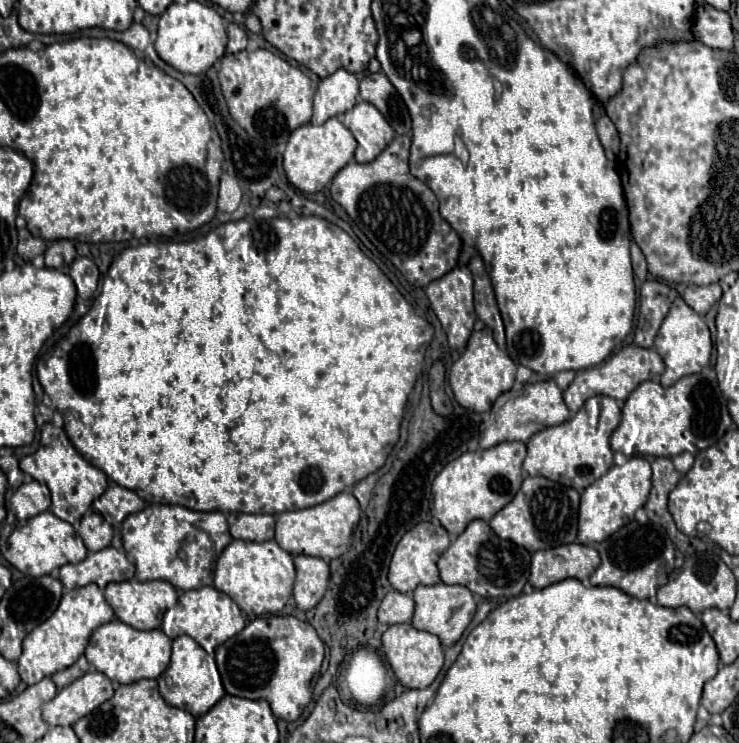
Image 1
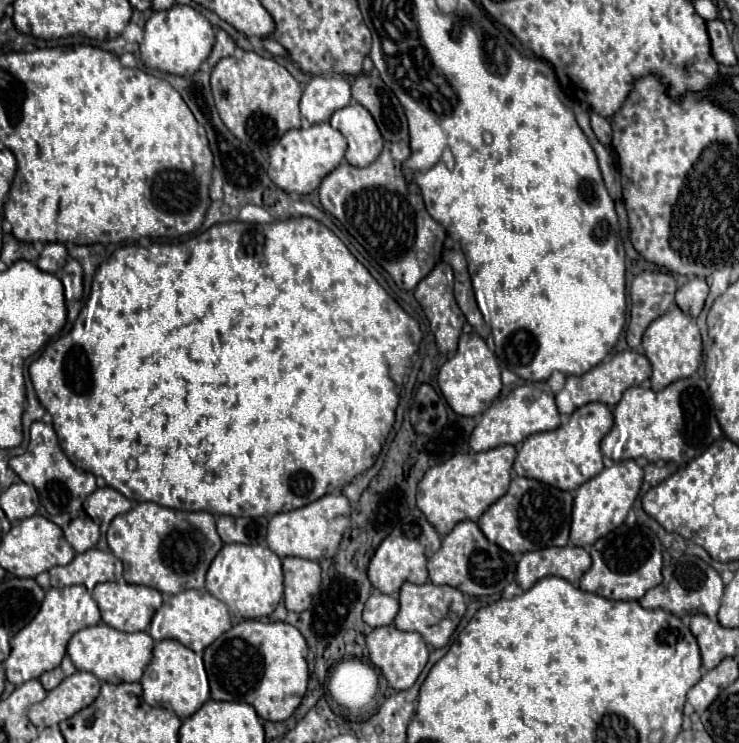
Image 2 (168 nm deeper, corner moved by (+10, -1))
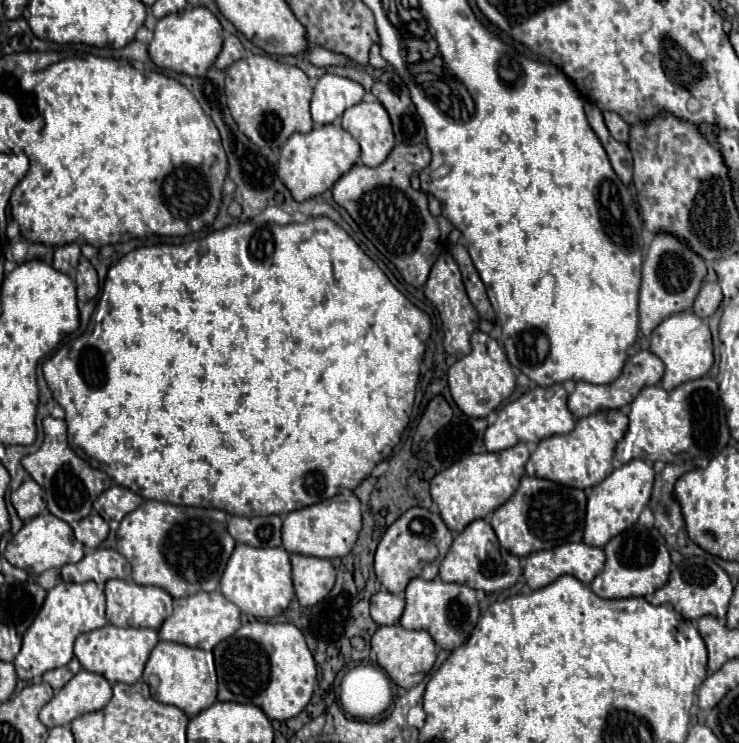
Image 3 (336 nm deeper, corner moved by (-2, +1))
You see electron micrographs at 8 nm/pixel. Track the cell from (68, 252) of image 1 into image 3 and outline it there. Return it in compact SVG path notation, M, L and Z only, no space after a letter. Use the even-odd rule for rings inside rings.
M70 243L70 245L64 245L64 247L56 249L52 265L56 267L56 271L70 275L76 269L78 259L80 259L80 247L76 243Z

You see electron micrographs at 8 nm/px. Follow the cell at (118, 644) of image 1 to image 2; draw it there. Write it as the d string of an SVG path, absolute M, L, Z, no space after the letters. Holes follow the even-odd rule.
M98 623L74 633L68 643L68 655L78 671L94 673L100 681L108 681L114 685L140 681L144 669L152 661L152 649L154 641L148 633L122 633L106 623Z

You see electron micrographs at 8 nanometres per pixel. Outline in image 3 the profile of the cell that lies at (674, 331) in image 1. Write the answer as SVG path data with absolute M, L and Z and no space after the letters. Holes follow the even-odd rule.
M682 311L676 315L670 315L664 319L654 331L650 341L650 351L662 359L666 365L666 373L662 377L662 387L666 391L678 387L680 383L686 383L690 379L704 377L710 367L714 365L714 353L712 353L712 337L708 325L696 317L692 311Z

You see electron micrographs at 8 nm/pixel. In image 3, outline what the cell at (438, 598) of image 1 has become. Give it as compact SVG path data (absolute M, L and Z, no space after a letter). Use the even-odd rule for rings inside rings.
M414 577L406 587L406 609L400 617L400 625L404 629L428 631L436 645L440 645L446 651L452 651L468 639L468 635L478 623L478 617L480 607L474 589L460 583L444 583L438 577L432 581Z

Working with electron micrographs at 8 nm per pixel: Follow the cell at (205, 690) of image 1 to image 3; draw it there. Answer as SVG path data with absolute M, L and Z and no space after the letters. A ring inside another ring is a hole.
M158 641L158 645L150 651L150 657L144 665L142 679L144 683L148 683L150 693L156 701L174 705L182 709L188 717L194 717L202 709L208 709L217 700L218 673L214 663L214 649L204 651L178 645L178 643Z

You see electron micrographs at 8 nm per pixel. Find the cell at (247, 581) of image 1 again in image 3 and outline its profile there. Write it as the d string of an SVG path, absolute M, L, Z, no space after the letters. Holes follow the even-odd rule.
M236 545L222 581L220 581L220 591L222 595L236 603L246 615L254 615L256 619L274 619L286 607L290 605L294 597L294 587L292 587L292 573L290 573L290 559L286 549L282 547L248 547L248 545Z

